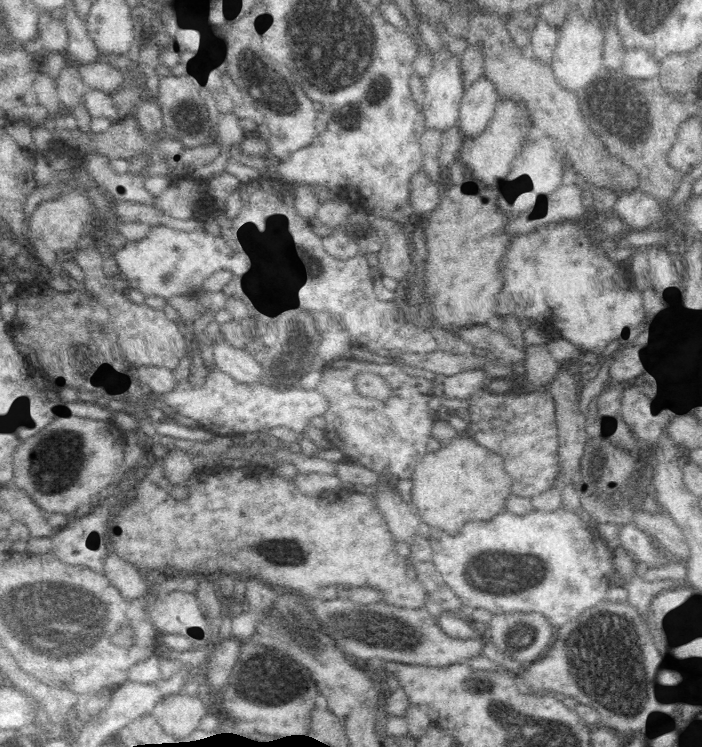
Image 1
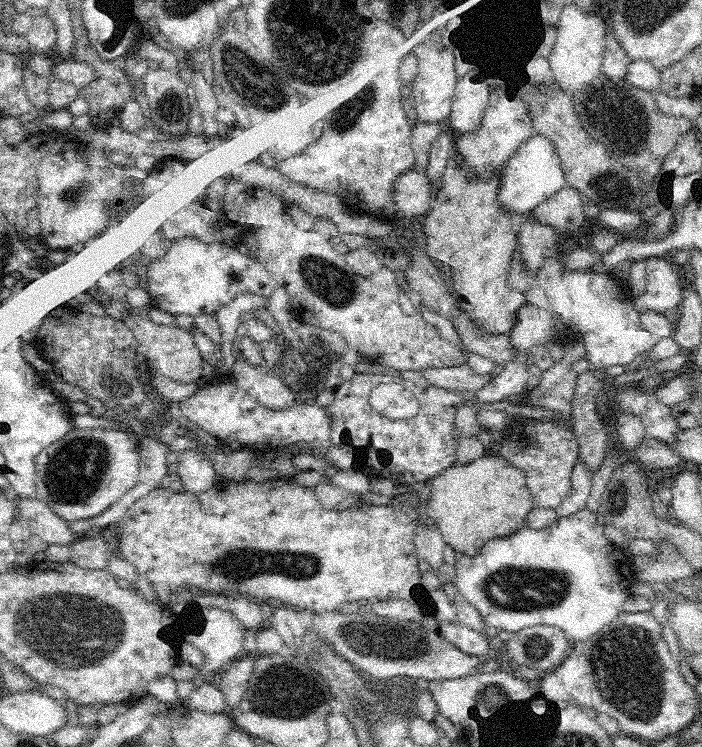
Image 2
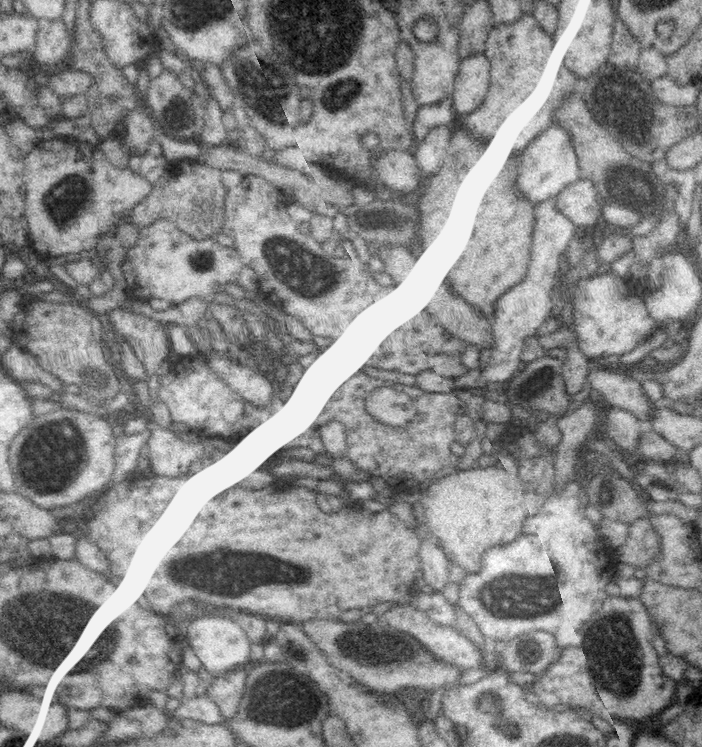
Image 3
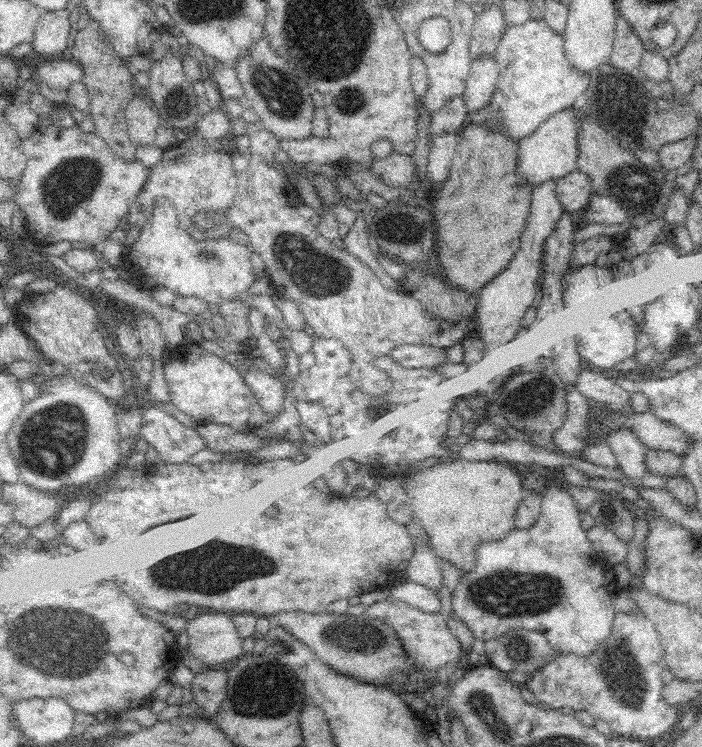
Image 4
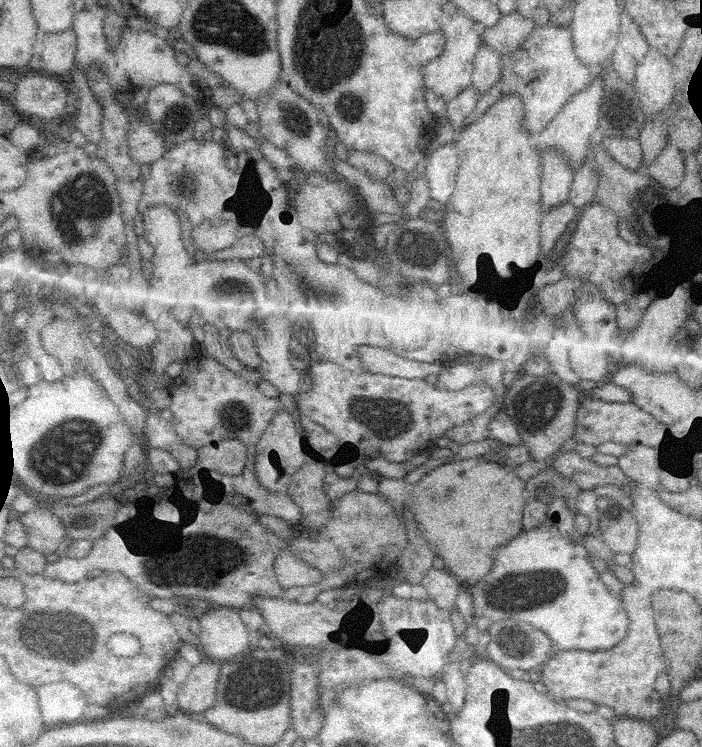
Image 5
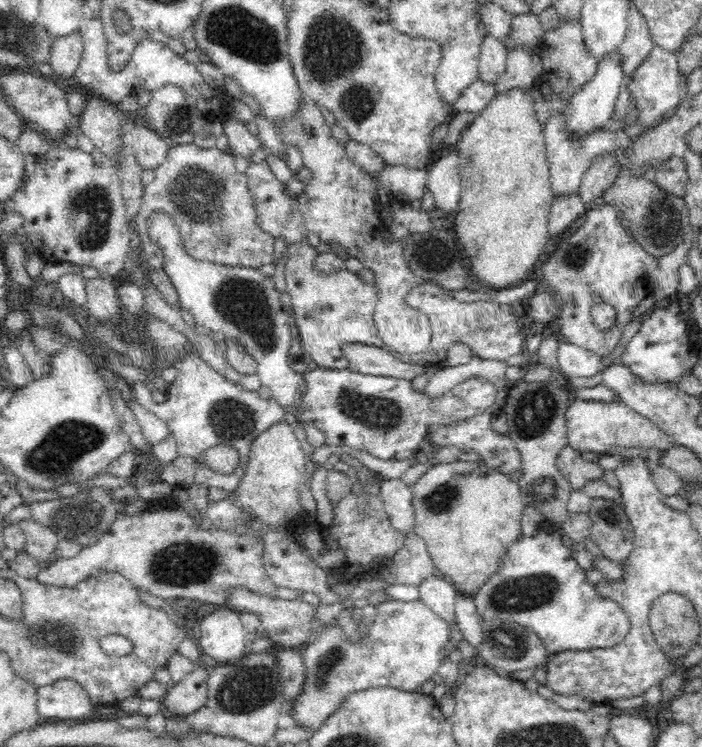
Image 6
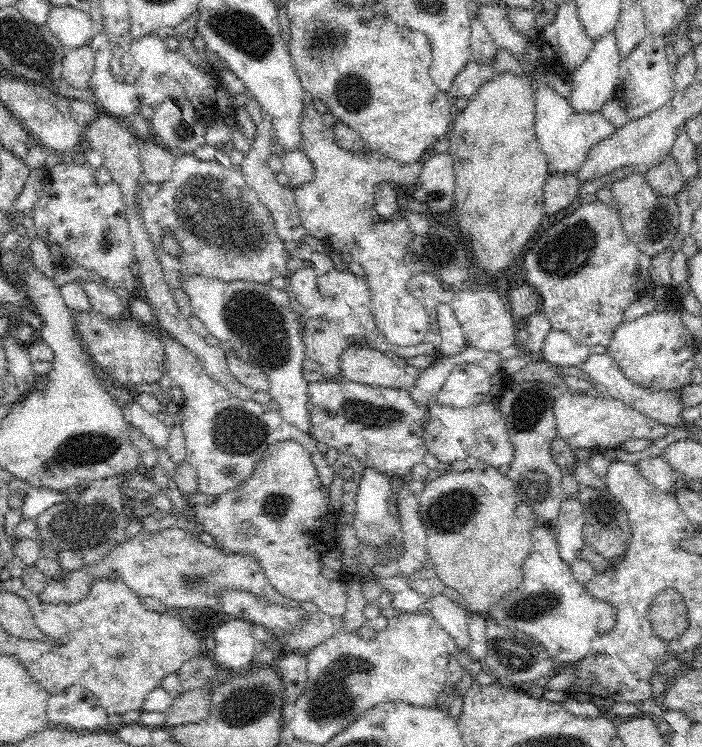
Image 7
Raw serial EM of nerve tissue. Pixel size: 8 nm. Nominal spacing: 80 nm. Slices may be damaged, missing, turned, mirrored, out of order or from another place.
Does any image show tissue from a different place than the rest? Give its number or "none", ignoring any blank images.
none

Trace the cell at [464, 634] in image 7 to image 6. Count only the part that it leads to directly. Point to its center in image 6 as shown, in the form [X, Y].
[439, 594]

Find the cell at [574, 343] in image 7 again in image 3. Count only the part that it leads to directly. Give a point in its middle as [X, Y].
[621, 392]

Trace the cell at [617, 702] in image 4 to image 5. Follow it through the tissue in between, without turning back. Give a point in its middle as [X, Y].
[673, 553]

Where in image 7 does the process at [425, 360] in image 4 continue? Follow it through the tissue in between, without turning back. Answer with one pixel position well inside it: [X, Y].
[359, 364]

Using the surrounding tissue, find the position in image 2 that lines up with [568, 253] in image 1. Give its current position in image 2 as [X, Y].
[563, 260]

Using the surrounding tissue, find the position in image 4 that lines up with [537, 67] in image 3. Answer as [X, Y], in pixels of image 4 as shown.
[543, 73]

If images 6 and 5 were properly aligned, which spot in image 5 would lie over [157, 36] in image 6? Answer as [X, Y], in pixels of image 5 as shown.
[152, 35]

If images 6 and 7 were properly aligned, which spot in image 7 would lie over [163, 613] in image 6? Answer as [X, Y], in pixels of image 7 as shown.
[170, 622]

